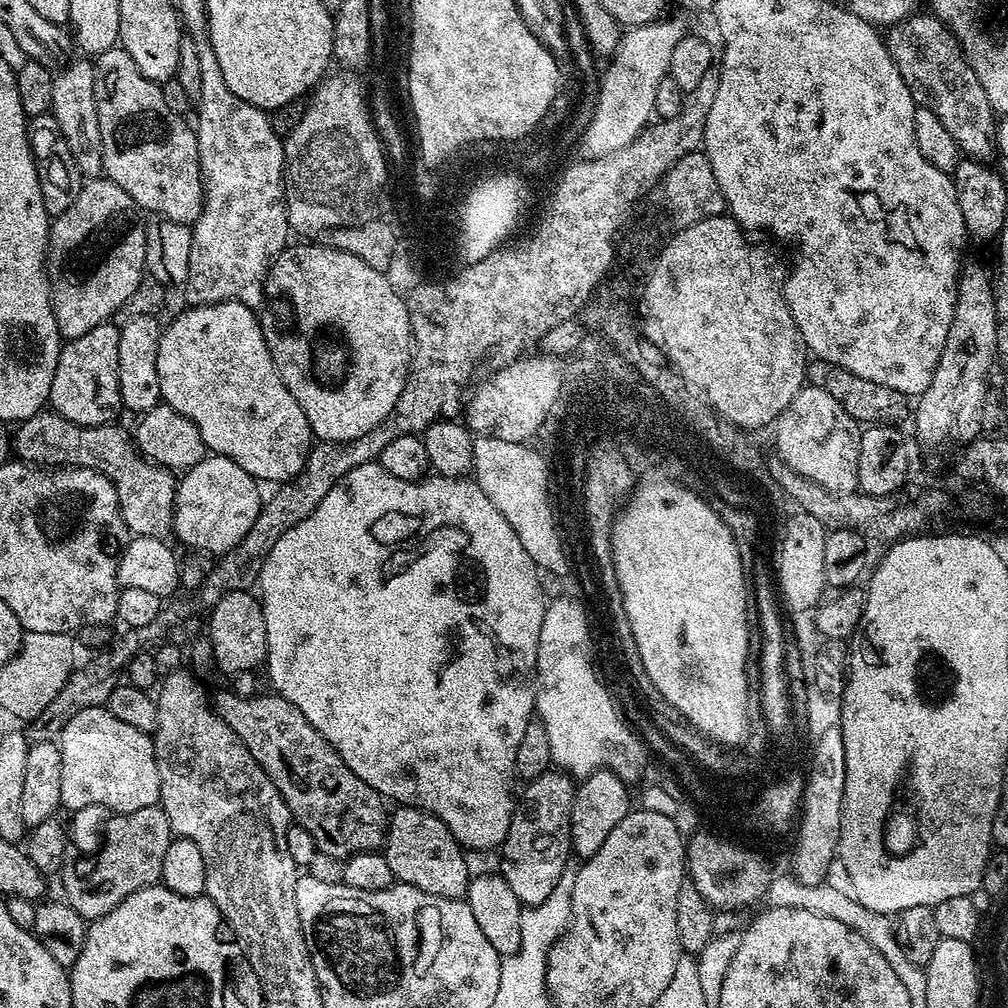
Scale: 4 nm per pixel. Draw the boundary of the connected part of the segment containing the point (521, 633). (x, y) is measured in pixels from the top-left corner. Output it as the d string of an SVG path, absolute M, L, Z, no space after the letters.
M379 463L363 464L346 473L328 491L326 498L316 504L311 514L274 542L259 569L258 599L264 611L268 639L266 669L268 680L276 684L275 691L279 696L290 701L304 715L306 722L330 742L342 762L346 762L366 786L389 801L397 800L397 805L434 813L465 849L499 849L512 821L512 780L518 742L522 742L522 733L534 718L538 634L542 634L546 607L546 597L540 588L541 573L502 511L471 479L428 474L418 480L403 480L394 478L394 474L380 467Z

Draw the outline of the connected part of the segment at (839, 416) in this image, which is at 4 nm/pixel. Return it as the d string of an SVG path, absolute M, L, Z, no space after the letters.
M801 387L790 406L774 421L779 459L810 482L831 492L854 492L858 489L858 446L861 425L856 423L826 390Z

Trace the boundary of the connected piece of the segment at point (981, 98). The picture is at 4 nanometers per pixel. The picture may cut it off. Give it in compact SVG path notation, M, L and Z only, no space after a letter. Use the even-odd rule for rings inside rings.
M913 14L897 24L891 25L885 33L885 44L891 60L898 66L903 81L910 90L911 98L918 106L929 109L950 136L954 138L957 148L969 159L988 160L995 155L994 132L996 116L992 110L986 92L981 83L967 74L966 61L960 49L959 41L936 16L931 14Z

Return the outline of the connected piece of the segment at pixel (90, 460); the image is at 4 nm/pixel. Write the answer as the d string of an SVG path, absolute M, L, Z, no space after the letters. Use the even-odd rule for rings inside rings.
M41 410L23 421L17 432L15 429L14 452L36 466L93 468L95 472L101 472L116 487L120 513L133 537L167 537L172 527L172 509L176 507L177 477L169 469L133 451L129 433L127 436L118 425L109 422L82 426L51 410Z

